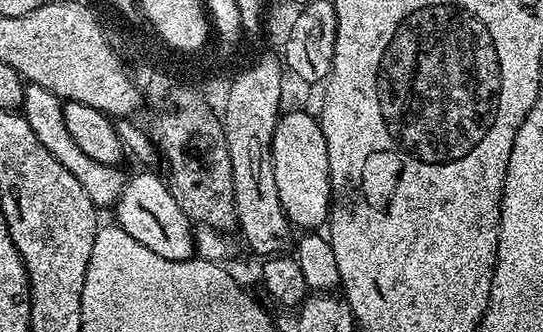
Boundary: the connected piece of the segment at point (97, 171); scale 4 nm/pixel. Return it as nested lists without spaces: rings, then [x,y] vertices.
[[[27,84],[22,90],[20,112],[28,119],[32,131],[36,131],[36,139],[40,139],[40,143],[44,143],[44,147],[48,147],[48,151],[52,151],[52,155],[56,155],[56,159],[60,159],[60,163],[64,167],[68,167],[68,171],[72,171],[72,175],[76,175],[80,187],[84,187],[84,192],[88,194],[88,199],[92,199],[94,205],[113,206],[117,202],[118,196],[122,194],[124,184],[122,169],[88,159],[88,155],[84,155],[84,151],[80,151],[80,147],[76,147],[76,143],[72,143],[72,135],[68,135],[68,127],[64,123],[62,106],[63,102],[59,100],[59,97],[49,93],[42,86]]]

